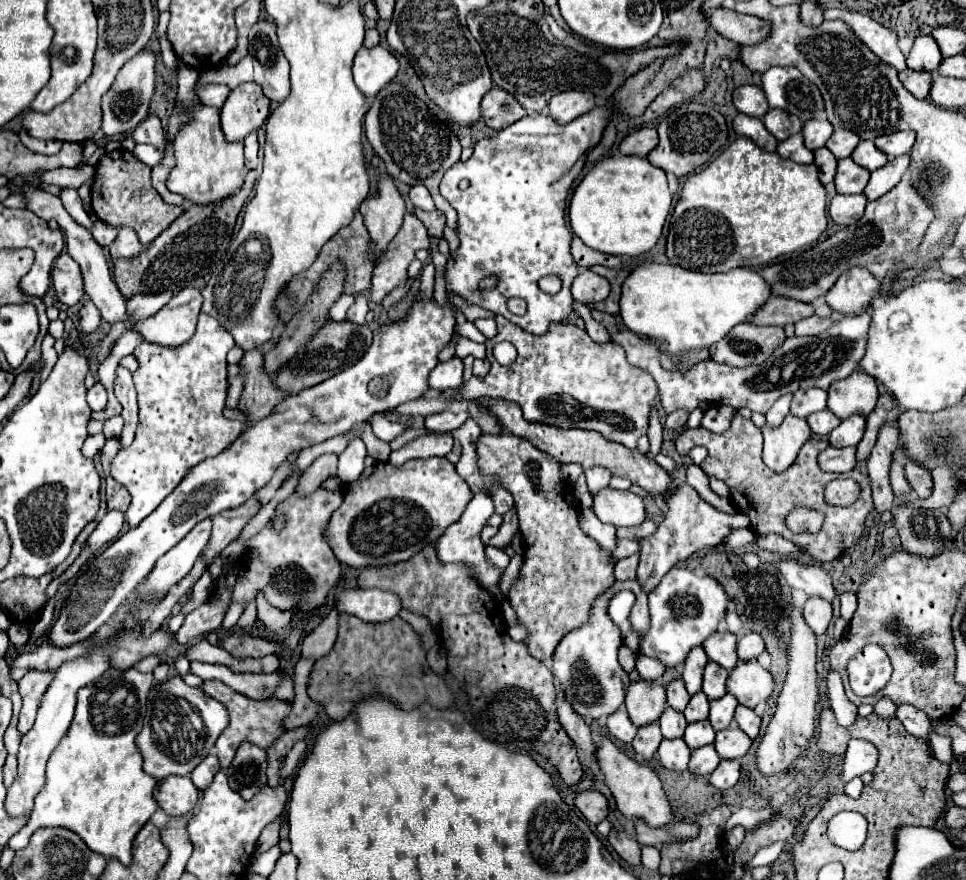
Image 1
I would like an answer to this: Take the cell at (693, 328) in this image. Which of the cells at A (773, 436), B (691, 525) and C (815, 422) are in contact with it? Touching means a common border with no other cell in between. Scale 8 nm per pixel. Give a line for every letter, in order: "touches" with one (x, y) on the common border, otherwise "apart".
A: apart
B: apart
C: apart

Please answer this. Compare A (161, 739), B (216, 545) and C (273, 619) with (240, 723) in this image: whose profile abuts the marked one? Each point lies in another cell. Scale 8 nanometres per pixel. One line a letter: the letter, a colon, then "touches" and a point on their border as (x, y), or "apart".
A: touches (226, 712)
B: apart
C: apart

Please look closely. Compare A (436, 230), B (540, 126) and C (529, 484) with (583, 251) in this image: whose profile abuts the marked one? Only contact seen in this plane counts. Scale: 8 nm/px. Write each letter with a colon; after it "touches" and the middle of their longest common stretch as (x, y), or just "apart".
A: apart
B: touches (572, 254)
C: apart

